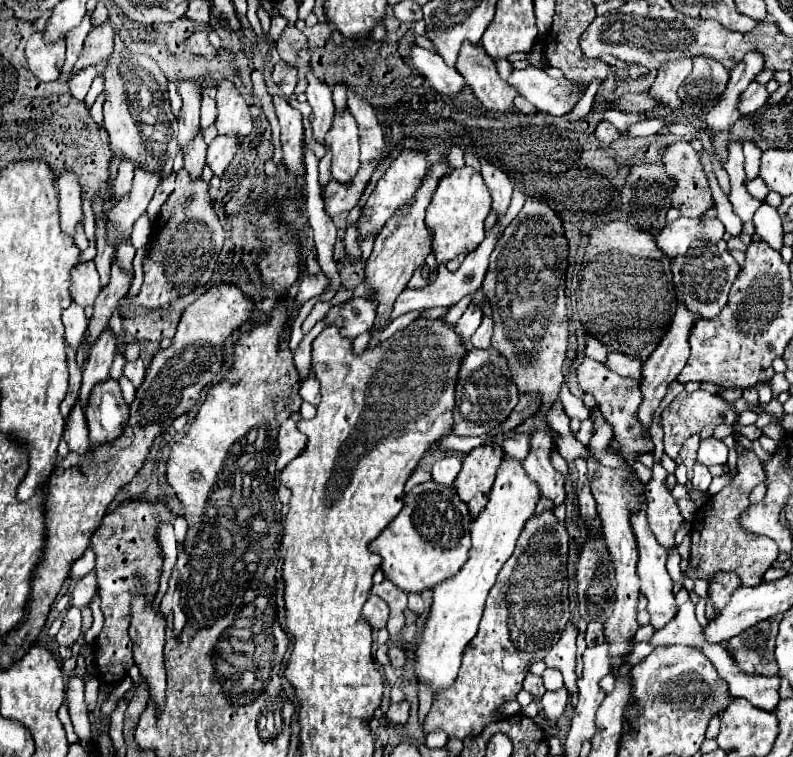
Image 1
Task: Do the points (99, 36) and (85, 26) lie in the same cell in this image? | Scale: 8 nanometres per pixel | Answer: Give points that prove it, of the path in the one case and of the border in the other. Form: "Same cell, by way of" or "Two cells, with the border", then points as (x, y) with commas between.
Two cells, with the border (68, 79), (68, 75), (72, 72), (79, 54), (82, 52), (86, 37), (90, 34), (93, 27)

